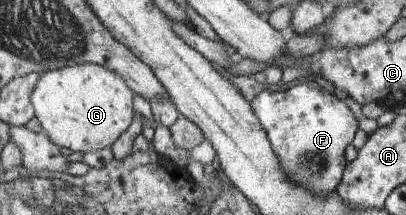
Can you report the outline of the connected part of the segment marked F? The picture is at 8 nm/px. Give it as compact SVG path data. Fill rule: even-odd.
M309 78L295 81L283 92L269 88L257 93L251 105L270 136L287 179L317 197L335 192L346 168L343 149L351 143L353 133L357 131L357 121L349 107L335 99L333 93L316 89Z

